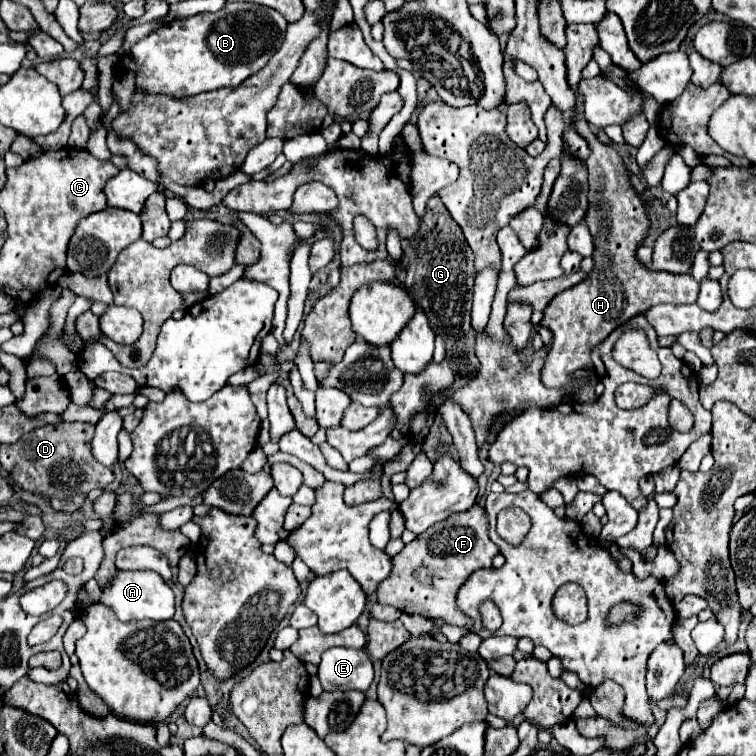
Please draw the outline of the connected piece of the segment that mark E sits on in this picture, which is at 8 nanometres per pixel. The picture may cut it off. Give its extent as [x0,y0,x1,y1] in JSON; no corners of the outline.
[317,648,373,692]

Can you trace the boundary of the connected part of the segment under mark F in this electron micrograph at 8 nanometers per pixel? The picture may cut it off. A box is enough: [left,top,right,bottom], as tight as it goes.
[377,504,499,626]

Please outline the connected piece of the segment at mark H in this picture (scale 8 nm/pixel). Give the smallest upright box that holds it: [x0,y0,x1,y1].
[541,24,699,388]

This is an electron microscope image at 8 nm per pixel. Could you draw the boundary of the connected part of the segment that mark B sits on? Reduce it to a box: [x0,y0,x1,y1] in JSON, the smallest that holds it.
[123,2,287,96]

